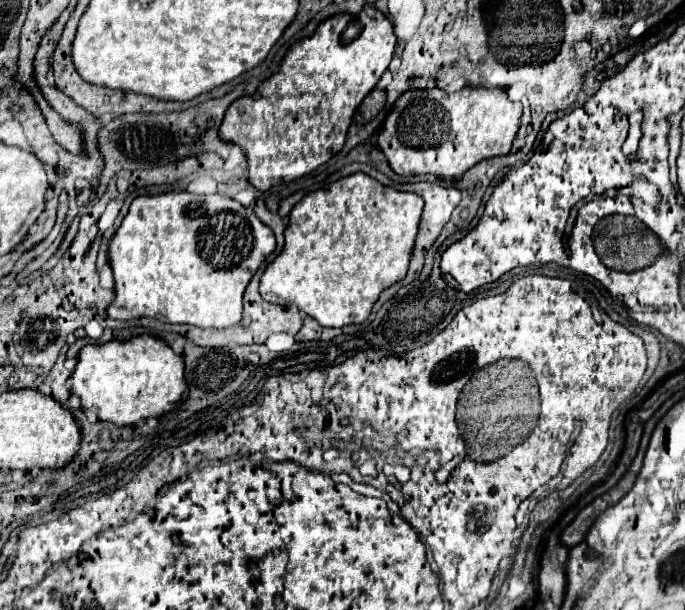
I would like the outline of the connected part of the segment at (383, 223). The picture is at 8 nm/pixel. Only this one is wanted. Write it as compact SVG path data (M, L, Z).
M356 172L356 174L350 174L346 178L340 178L336 182L332 182L328 188L320 188L320 190L314 190L310 192L308 196L304 196L290 212L290 220L288 220L288 226L284 230L284 250L272 260L268 262L262 278L260 278L260 296L268 302L274 302L274 304L280 304L280 306L298 306L298 310L306 312L308 316L316 318L322 326L346 326L346 324L360 324L368 318L370 310L372 310L372 304L378 300L380 292L388 286L392 286L394 282L402 280L406 276L406 270L408 270L408 262L410 262L410 254L412 254L412 248L414 248L414 240L416 240L416 232L418 232L418 224L420 224L420 216L422 216L422 208L424 208L424 202L418 194L412 194L412 192L400 192L400 190L394 190L390 186L384 186L380 184L378 180L374 180L372 176L364 174L364 172Z

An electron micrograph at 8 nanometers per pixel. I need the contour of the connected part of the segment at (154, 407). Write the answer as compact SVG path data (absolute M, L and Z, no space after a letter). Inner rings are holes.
M142 334L128 340L110 340L102 344L86 344L80 354L76 368L72 372L72 392L80 398L82 408L96 408L98 420L112 422L116 426L134 426L140 420L150 416L160 418L164 412L176 408L186 392L184 382L184 362L182 356L174 354L172 348L150 334Z

